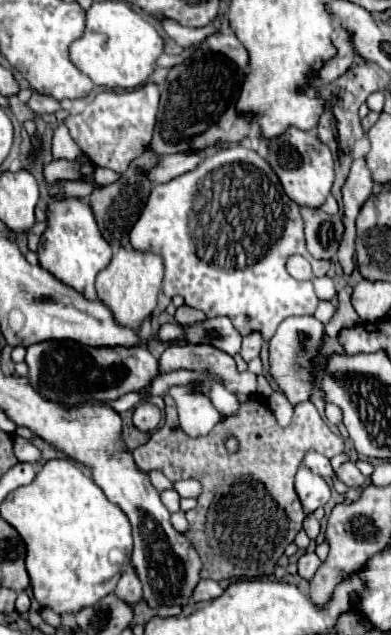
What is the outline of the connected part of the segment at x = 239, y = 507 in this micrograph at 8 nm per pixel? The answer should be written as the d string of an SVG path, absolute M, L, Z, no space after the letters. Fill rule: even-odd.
M169 395L163 399L167 413L165 425L157 429L145 445L133 449L135 463L139 463L143 471L157 469L173 481L197 479L203 485L203 493L197 503L207 503L207 479L215 479L217 475L221 481L209 507L207 521L209 545L217 555L225 557L235 567L237 573L233 577L271 575L277 559L283 555L285 547L293 543L305 519L303 505L293 487L299 465L303 463L307 451L317 451L321 455L343 453L343 439L323 423L315 405L309 401L299 403L291 423L281 427L261 395L253 395L243 401L239 411L223 417L209 435L191 439L183 435L179 427L175 401ZM229 433L241 443L239 451L233 455L223 447L223 439Z

